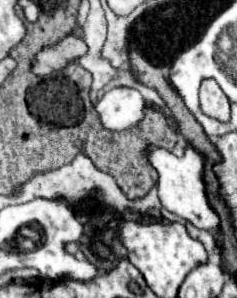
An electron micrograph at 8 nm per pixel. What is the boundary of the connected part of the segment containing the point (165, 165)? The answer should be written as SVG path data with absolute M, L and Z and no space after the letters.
M186 144L184 156L178 158L172 152L164 148L152 148L148 146L148 160L158 172L158 198L166 210L180 216L182 220L194 224L200 230L208 230L216 236L220 236L220 216L214 212L214 208L208 202L206 196L206 182L204 182L204 154L198 150L192 150L192 146Z

